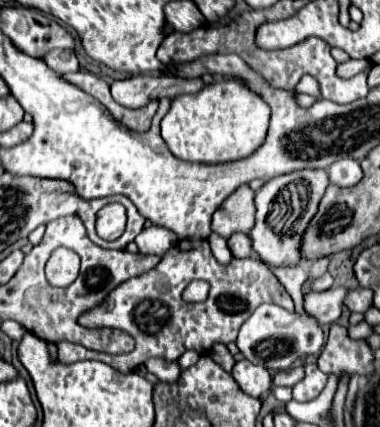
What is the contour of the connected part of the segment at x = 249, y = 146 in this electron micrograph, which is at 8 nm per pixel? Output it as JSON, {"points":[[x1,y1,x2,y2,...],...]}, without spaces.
{"points":[[217,80,197,94,173,98,169,112,161,120,161,136,167,142,167,148,181,160,203,164,241,160,263,144,269,114,269,106,261,96,253,94,245,86,239,86,239,82]]}

